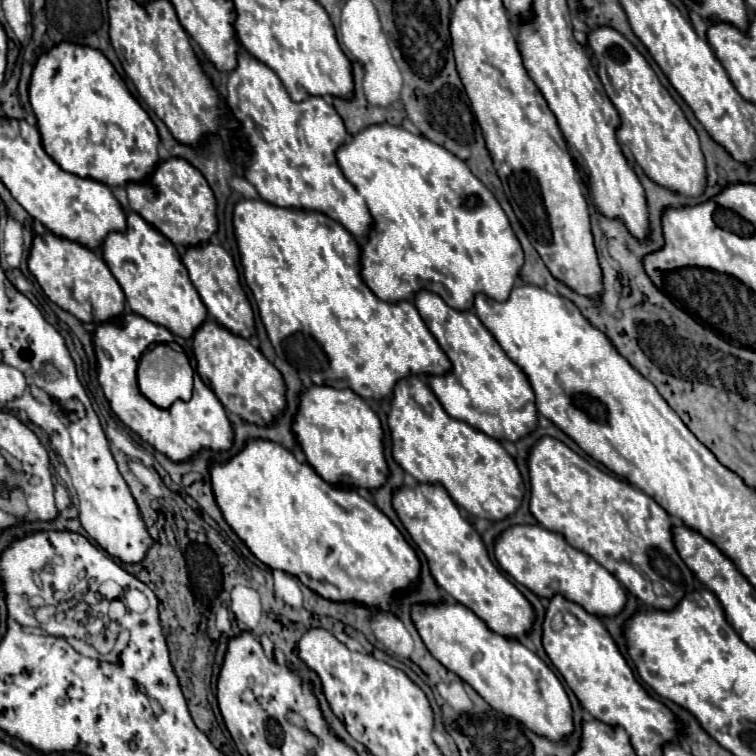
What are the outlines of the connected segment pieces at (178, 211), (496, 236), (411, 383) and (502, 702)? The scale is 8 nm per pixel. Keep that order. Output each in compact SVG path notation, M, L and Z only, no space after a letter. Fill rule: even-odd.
M170 158L168 162L160 162L158 170L150 176L148 182L128 184L126 192L130 208L160 234L164 234L174 246L192 248L206 244L218 230L214 194L206 178L186 160Z
M380 124L380 126L370 126L370 128L364 128L360 134L356 134L350 142L346 142L344 146L338 148L336 152L336 158L338 158L338 164L344 172L344 176L348 178L348 182L354 184L354 188L362 194L362 198L366 200L368 208L370 208L370 214L374 218L374 226L372 226L372 232L370 232L370 238L366 238L366 242L362 242L362 266L364 266L364 280L366 284L370 286L370 290L384 302L400 302L400 300L412 300L420 290L428 290L432 294L438 294L450 308L454 310L472 310L474 308L474 296L478 292L484 292L488 294L490 298L498 300L498 302L504 302L508 300L510 296L510 290L514 288L514 282L520 274L520 268L524 264L524 252L522 252L522 246L514 234L514 230L510 228L510 222L508 222L508 216L506 212L502 210L502 206L498 204L498 200L494 198L494 194L470 172L470 168L458 160L454 154L446 152L446 148L422 138L422 136L416 136L404 128L398 128L398 126L390 126L390 124Z
M402 378L392 396L388 426L392 430L394 460L422 484L440 484L456 506L484 520L504 520L520 508L524 482L514 458L502 444L466 422L446 414L424 378Z
M462 604L414 606L412 620L430 654L468 682L496 712L522 722L528 730L546 736L550 742L564 742L574 732L572 704L562 682L526 646L498 636Z

